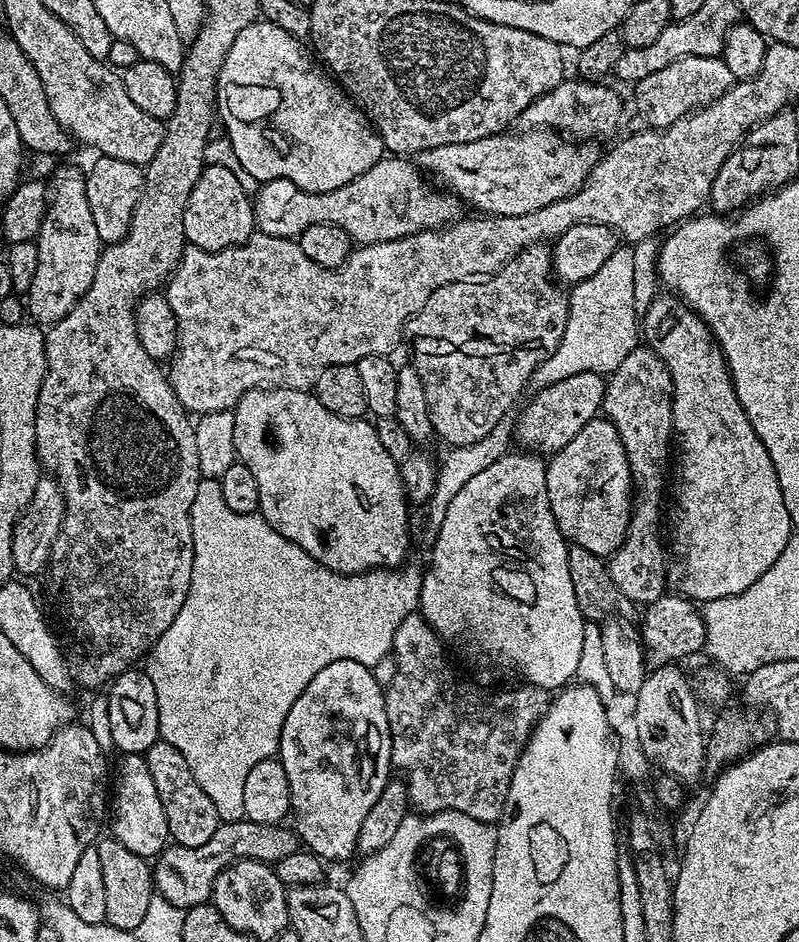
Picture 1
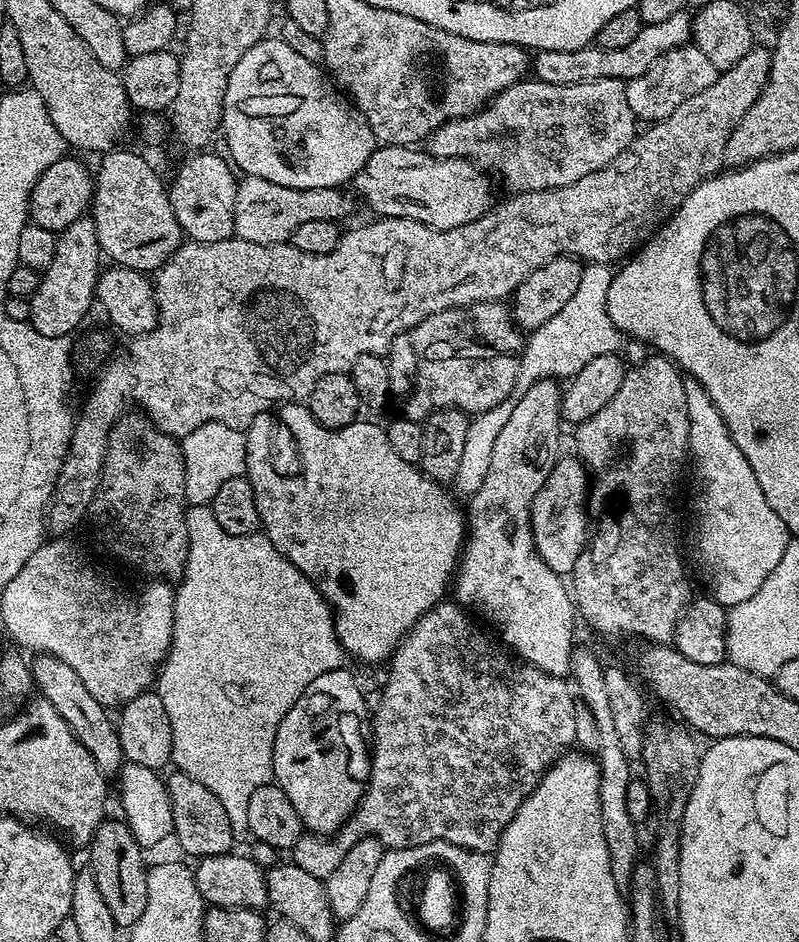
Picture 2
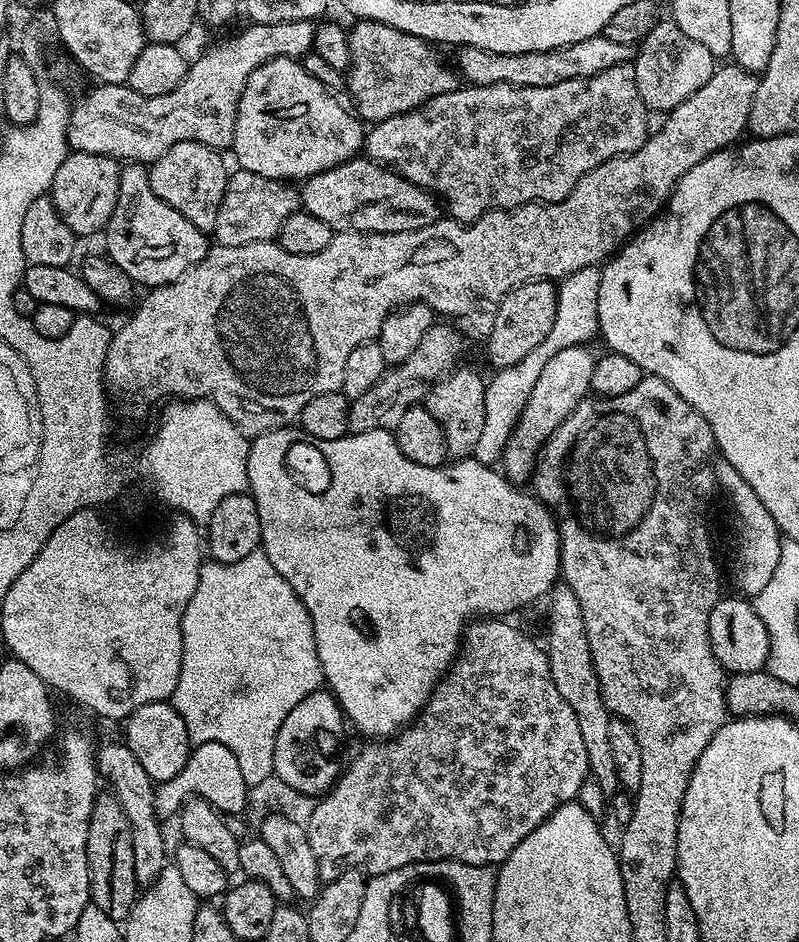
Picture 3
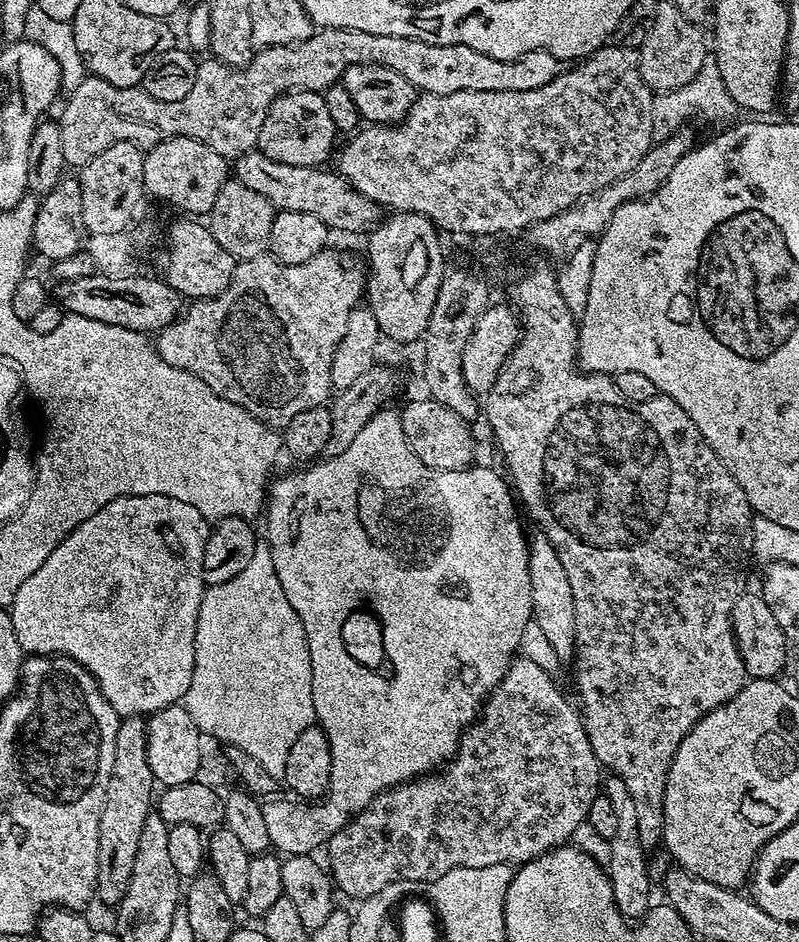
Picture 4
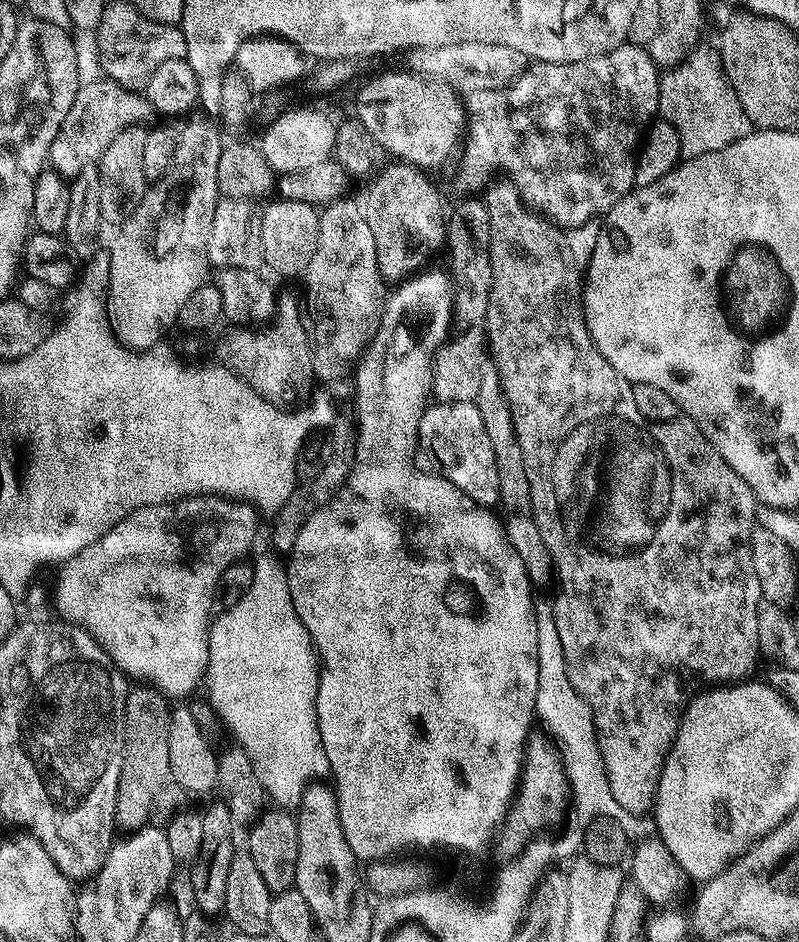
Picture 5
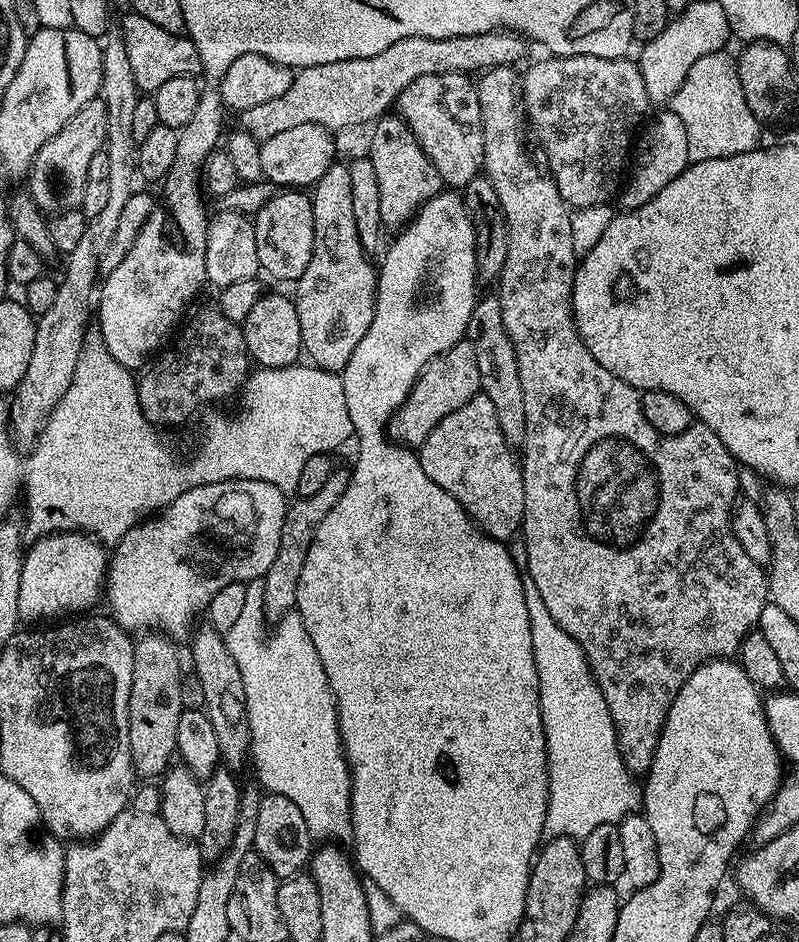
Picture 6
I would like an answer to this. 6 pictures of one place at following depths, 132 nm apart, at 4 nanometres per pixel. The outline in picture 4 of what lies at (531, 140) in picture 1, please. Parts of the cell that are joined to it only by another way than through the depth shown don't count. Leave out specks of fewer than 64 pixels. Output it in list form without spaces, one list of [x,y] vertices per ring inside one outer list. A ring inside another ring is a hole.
[[[253,150],[237,156],[234,160],[234,176],[241,184],[258,190],[272,203],[273,209],[285,212],[299,210],[302,214],[314,214],[333,233],[371,233],[382,220],[379,204],[357,190],[339,171],[327,172],[327,167],[290,166],[286,162],[274,162],[265,152]]]

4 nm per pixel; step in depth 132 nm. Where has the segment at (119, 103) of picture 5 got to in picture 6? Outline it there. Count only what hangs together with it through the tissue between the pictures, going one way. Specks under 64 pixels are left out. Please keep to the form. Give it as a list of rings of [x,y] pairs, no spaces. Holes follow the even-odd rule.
[[[97,98],[82,106],[82,110],[78,110],[78,114],[74,114],[74,118],[70,118],[70,122],[66,122],[62,130],[58,130],[58,134],[54,134],[54,138],[50,138],[42,150],[38,150],[26,173],[26,192],[41,213],[59,214],[80,208],[86,174],[90,170],[90,158],[103,149],[105,139],[106,110],[103,102]]]

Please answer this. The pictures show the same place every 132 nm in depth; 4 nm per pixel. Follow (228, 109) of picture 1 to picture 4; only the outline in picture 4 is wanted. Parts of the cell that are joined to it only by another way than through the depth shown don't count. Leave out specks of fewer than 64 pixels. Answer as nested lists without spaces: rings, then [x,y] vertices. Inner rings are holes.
[[[288,90],[273,100],[268,107],[266,118],[262,122],[259,151],[265,152],[274,162],[286,162],[290,166],[310,166],[315,168],[325,163],[324,159],[332,152],[332,143],[338,139],[334,122],[330,118],[330,110],[326,110],[326,102],[319,92],[305,92],[303,90]]]

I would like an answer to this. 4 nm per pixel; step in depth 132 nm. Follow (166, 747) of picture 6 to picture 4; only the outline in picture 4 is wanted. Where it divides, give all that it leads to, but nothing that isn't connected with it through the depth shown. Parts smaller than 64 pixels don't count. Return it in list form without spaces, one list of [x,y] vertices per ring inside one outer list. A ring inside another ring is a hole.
[[[125,716],[120,721],[114,742],[114,766],[110,766],[110,782],[106,782],[106,798],[98,818],[95,899],[112,906],[119,906],[130,886],[130,874],[134,874],[134,854],[138,854],[138,834],[142,834],[142,822],[150,815],[148,806],[154,802],[154,781],[144,749],[144,725],[145,721],[138,716]]]

